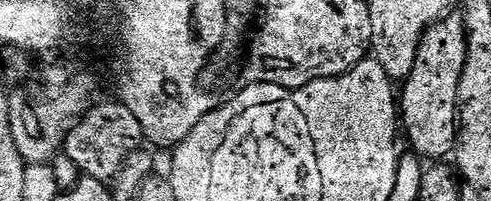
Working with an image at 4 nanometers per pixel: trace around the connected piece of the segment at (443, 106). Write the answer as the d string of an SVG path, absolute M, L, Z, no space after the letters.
M448 16L423 35L415 67L401 86L401 126L407 129L410 149L420 159L443 160L457 146L458 84L466 60L466 28L462 17Z

